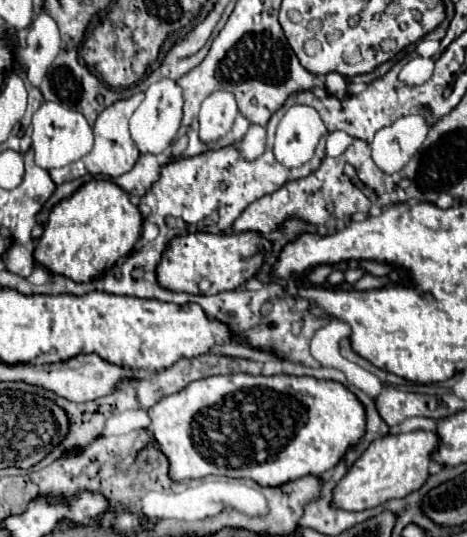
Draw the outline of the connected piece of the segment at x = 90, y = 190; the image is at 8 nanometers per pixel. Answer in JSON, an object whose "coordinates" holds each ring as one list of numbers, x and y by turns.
{"coordinates":[[105,179,87,181,71,197,59,201,51,209,43,225,43,235,37,239,33,251,35,263,55,275,69,277,77,283,89,283,109,271,117,259,131,253,141,237,141,223,143,217,139,209,119,185]]}

